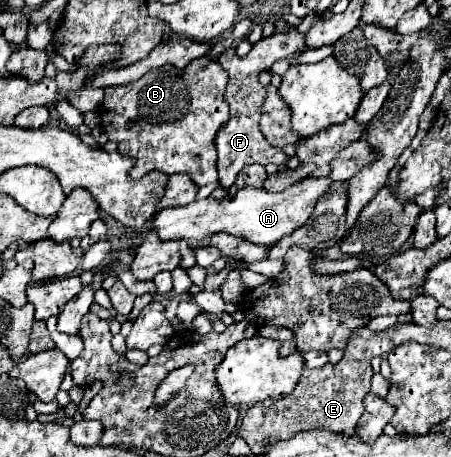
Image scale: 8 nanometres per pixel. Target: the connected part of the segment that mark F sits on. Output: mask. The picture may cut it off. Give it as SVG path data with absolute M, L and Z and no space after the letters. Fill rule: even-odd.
M290 30L290 32L276 32L270 38L262 38L258 44L252 46L250 54L244 56L244 58L236 56L236 48L234 46L230 46L228 50L224 50L218 56L218 62L222 64L222 68L230 76L228 86L226 86L226 94L224 94L226 102L230 104L230 120L228 120L226 126L222 126L222 130L218 132L218 138L216 138L218 174L220 174L220 182L222 182L224 188L230 188L234 184L234 180L238 178L238 174L242 172L242 168L248 166L248 164L262 164L262 166L278 164L278 166L286 166L286 160L282 160L282 158L288 158L288 156L284 156L282 150L274 148L264 138L264 134L260 132L260 124L258 122L260 122L262 104L266 102L266 88L258 82L258 74L264 72L264 70L270 70L276 60L300 54L304 50L308 50L304 34L300 34L296 30Z

